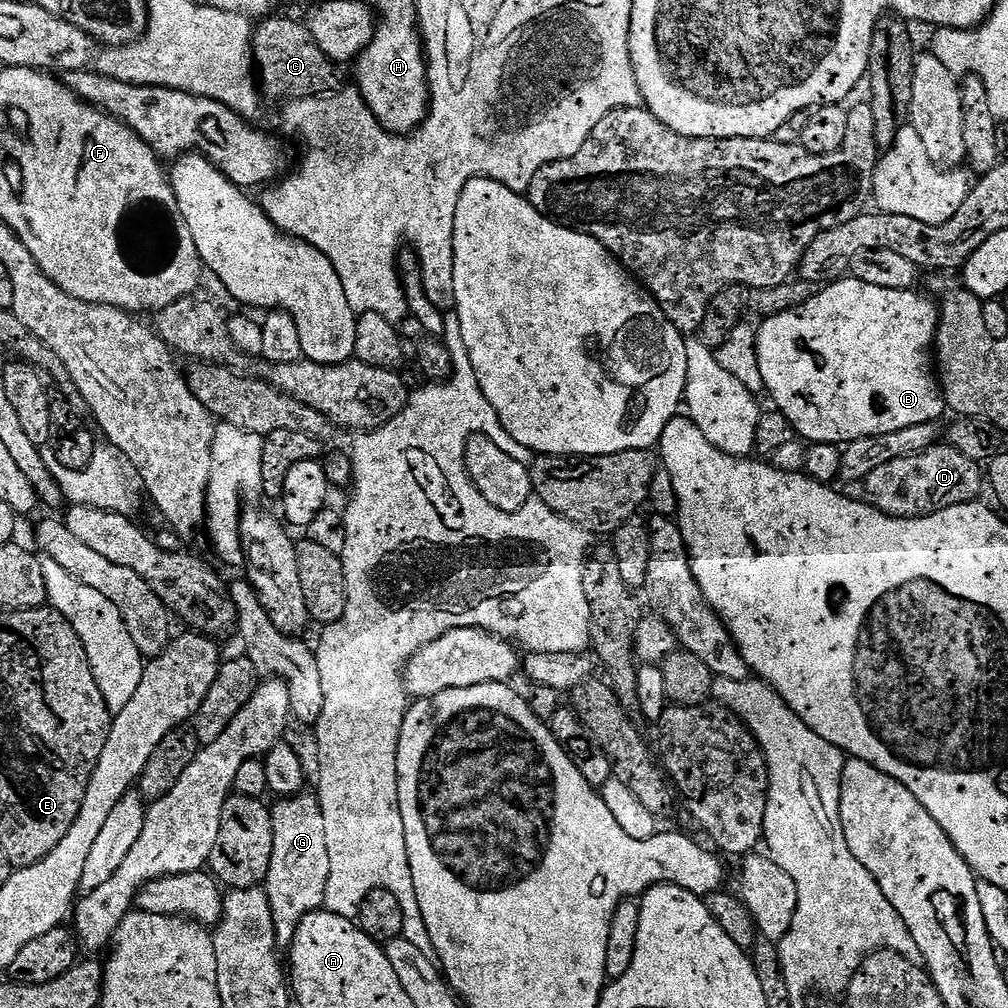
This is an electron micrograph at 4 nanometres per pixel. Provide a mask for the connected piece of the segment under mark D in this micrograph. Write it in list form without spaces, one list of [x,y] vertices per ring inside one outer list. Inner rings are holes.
[[[937,446],[910,458],[894,458],[894,462],[885,462],[863,482],[868,491],[867,503],[873,508],[894,518],[917,520],[919,516],[929,516],[950,506],[973,503],[979,497],[976,495],[980,487],[985,487],[986,476],[981,465],[966,458],[966,454],[950,446]]]

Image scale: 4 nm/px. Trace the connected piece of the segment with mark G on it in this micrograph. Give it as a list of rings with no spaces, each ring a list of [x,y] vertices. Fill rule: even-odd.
[[[303,790],[291,798],[280,798],[271,805],[272,829],[274,830],[274,850],[270,858],[270,870],[266,881],[270,910],[274,916],[274,934],[280,946],[291,945],[294,934],[306,918],[306,914],[318,912],[324,908],[326,882],[330,882],[330,853],[326,851],[326,818],[322,818],[322,806],[319,795],[312,796]]]

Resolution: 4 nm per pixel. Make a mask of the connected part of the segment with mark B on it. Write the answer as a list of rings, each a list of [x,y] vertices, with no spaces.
[[[855,278],[833,280],[802,306],[767,317],[759,325],[756,349],[764,392],[772,395],[775,411],[786,414],[797,437],[813,444],[847,446],[858,438],[894,434],[894,430],[941,419],[946,405],[934,371],[938,308],[927,295],[918,293],[882,290]]]

